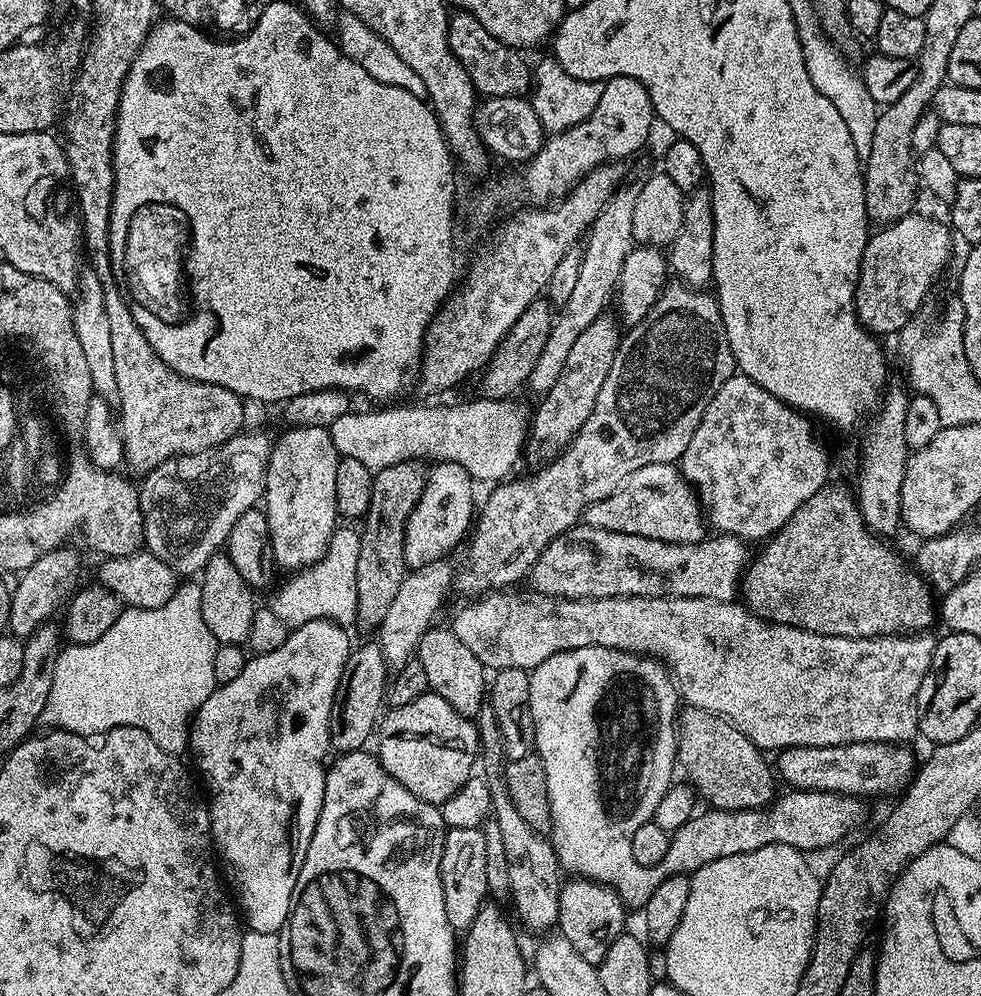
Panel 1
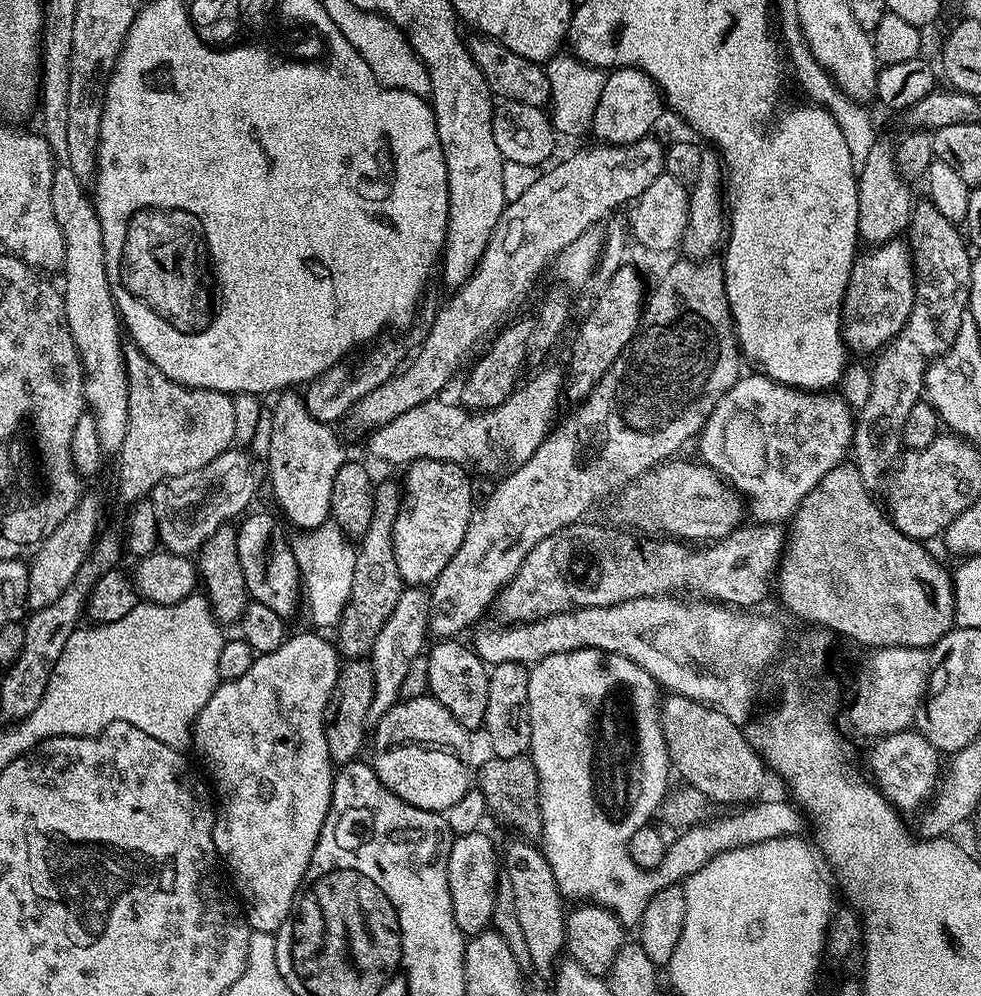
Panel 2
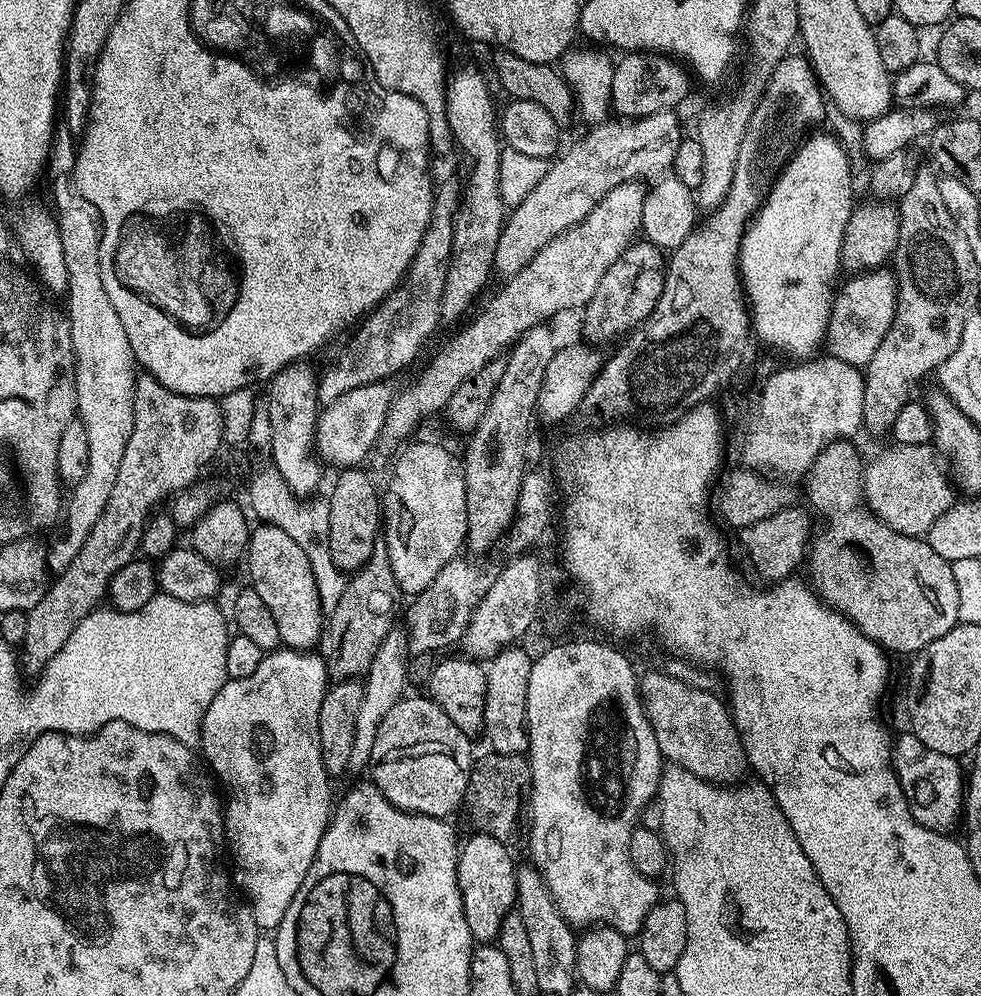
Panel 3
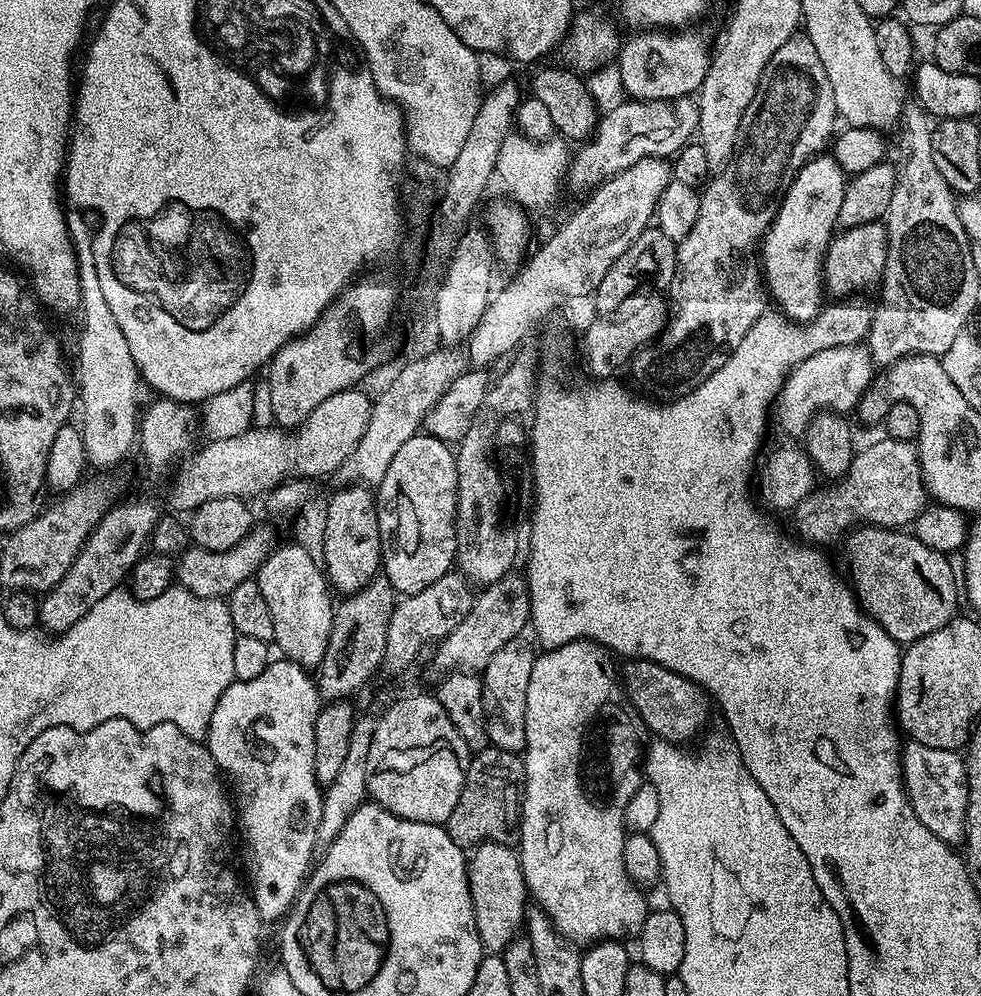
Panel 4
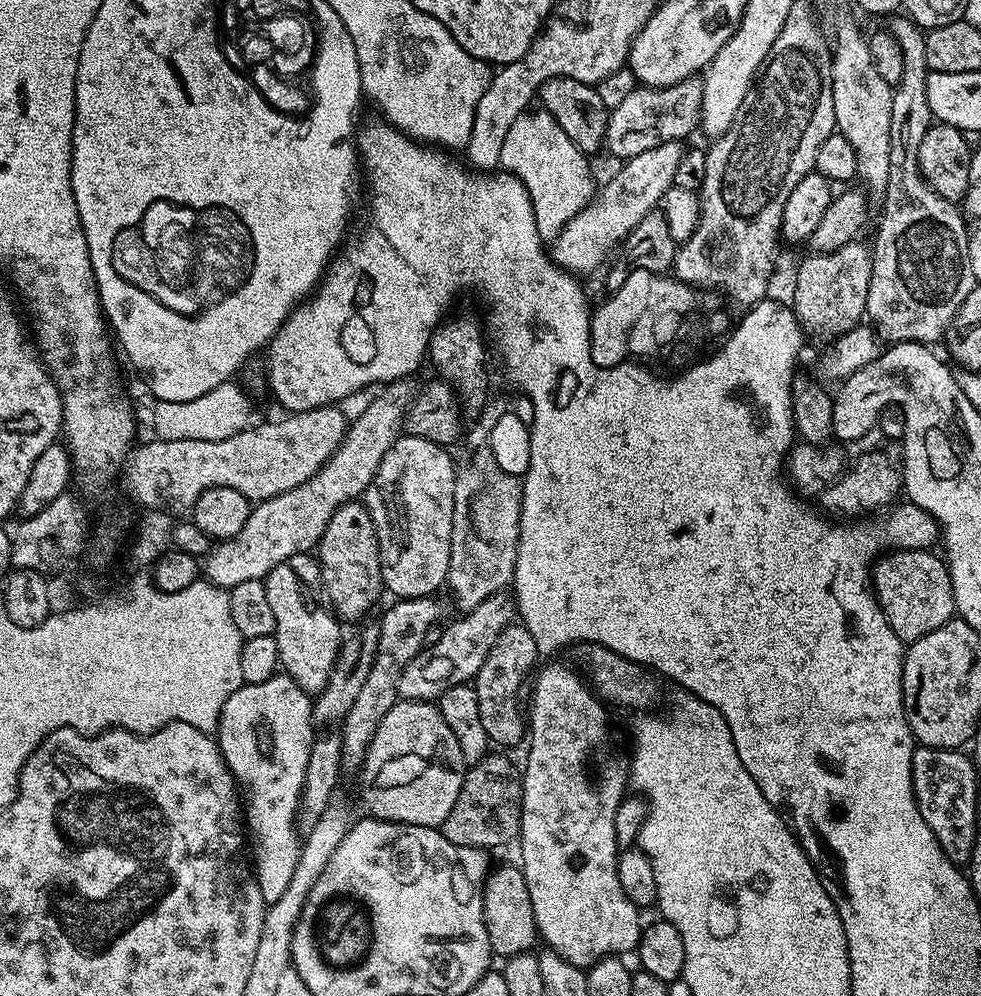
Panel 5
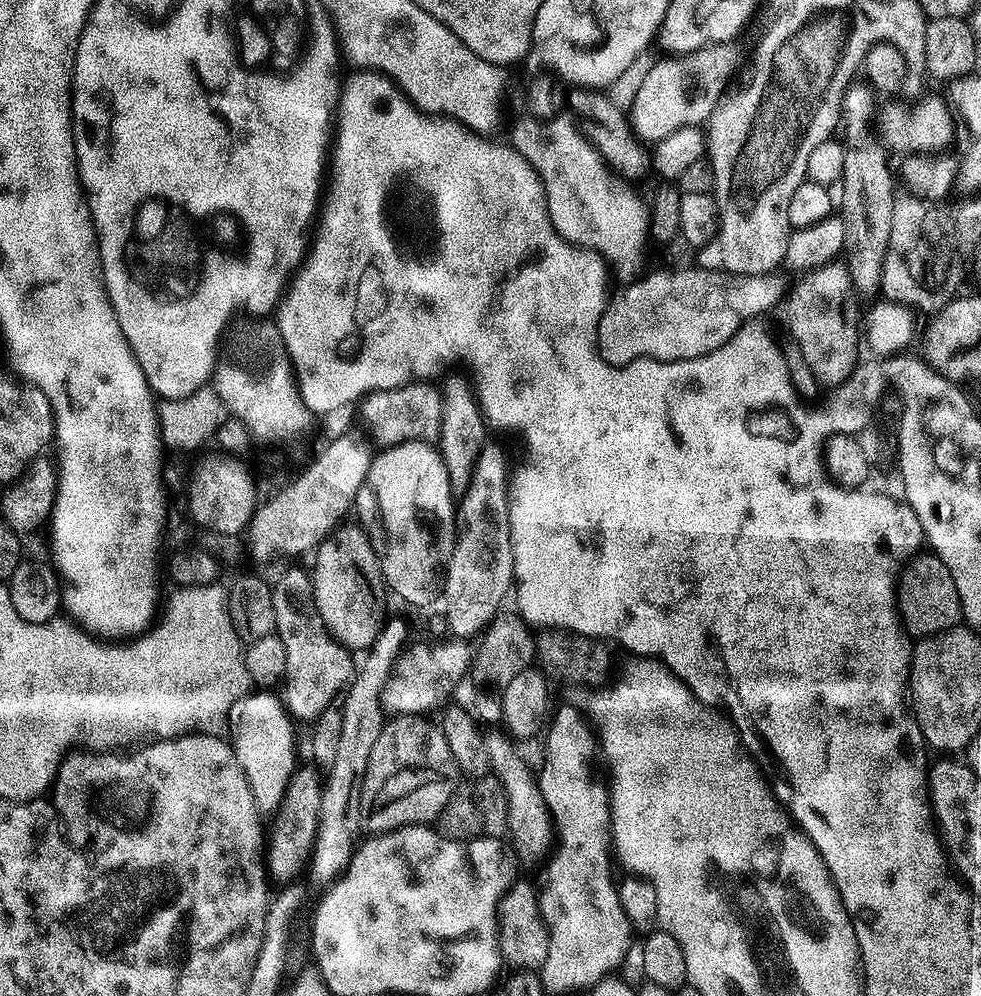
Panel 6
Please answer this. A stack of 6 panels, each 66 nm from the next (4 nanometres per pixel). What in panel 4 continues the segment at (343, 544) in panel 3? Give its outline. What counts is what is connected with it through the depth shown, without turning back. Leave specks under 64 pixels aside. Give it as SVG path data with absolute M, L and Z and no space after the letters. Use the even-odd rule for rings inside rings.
M353 483L327 497L326 503L322 571L337 593L351 594L370 583L382 568L376 497L371 487Z

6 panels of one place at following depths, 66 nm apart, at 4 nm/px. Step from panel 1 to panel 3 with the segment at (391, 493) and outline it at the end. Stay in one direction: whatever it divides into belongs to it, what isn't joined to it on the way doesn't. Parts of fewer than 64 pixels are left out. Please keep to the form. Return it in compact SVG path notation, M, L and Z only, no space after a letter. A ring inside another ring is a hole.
M382 546L373 547L364 565L345 583L340 600L328 614L322 654L331 679L349 680L365 675L382 640L393 627L400 595L397 579L390 570L388 551Z

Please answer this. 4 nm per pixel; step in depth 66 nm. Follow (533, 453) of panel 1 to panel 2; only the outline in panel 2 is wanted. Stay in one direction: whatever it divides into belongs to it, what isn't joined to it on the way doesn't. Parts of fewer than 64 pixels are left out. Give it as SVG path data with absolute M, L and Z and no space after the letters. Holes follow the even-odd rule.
M630 266L617 269L616 273L599 289L592 309L584 316L580 329L576 332L576 341L572 344L572 353L568 356L566 379L562 389L563 395L579 402L594 390L596 383L610 370L612 363L622 354L640 325L640 318L646 303L644 280Z

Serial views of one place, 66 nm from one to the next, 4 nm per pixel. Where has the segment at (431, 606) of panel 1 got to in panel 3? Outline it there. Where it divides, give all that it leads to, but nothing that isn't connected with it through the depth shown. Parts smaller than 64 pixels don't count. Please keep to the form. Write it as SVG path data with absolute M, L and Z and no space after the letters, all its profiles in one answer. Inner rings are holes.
M398 626L392 627L374 654L362 682L364 685L362 705L361 709L358 710L357 723L354 725L353 749L348 762L348 769L351 773L365 771L369 767L372 747L376 741L376 734L382 723L382 718L386 716L394 704L403 698L407 691L405 688L408 688L407 666L409 657L410 641L406 630Z

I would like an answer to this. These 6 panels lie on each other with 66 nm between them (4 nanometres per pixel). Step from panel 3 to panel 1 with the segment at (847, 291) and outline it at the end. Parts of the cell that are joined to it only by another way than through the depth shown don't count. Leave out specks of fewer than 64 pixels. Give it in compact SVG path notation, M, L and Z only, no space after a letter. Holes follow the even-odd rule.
M913 214L891 224L881 227L881 232L873 231L866 242L866 250L862 250L862 266L860 277L856 283L856 316L869 332L877 337L885 338L898 334L917 315L916 312L924 304L932 283L944 272L948 259L952 256L953 233L947 223L939 224L928 216Z

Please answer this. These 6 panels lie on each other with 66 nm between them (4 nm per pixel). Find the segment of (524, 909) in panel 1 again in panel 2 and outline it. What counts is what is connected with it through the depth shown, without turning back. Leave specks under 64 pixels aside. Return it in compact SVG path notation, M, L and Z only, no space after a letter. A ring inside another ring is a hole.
M523 838L515 839L502 848L502 872L510 878L510 886L514 890L518 922L526 937L526 947L530 950L531 971L536 971L540 976L551 977L565 951L566 900L560 895L558 882L554 882L554 870L550 870L550 862L546 862L539 847Z

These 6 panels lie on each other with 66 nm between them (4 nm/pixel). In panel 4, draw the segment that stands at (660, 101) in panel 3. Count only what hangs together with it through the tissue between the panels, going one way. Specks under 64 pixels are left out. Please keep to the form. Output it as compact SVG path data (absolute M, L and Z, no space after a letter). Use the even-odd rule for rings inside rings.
M640 30L628 41L619 45L618 67L624 87L625 97L634 100L679 100L681 96L692 96L699 93L702 82L708 73L710 63L710 48L704 45L704 40L692 30Z

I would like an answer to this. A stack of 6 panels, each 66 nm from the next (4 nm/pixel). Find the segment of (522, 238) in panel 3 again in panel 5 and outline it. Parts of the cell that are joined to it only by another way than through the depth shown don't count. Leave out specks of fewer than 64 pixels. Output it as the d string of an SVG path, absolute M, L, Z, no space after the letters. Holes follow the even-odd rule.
M703 79L683 80L665 88L633 87L618 107L608 113L607 151L619 158L642 154L642 150L657 148L671 140L683 141L692 131L697 131L702 110Z

